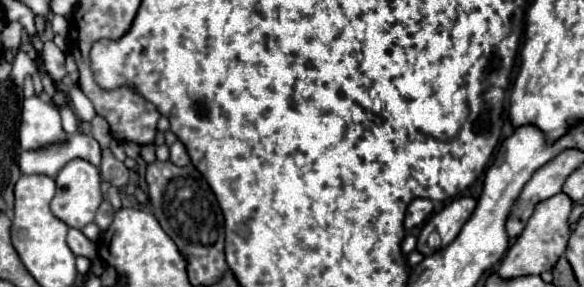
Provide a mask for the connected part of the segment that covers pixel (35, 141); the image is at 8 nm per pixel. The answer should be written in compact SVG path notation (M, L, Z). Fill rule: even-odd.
M30 97L22 105L20 123L20 147L24 151L34 151L46 145L64 143L68 137L62 129L60 113L44 103L40 97Z

